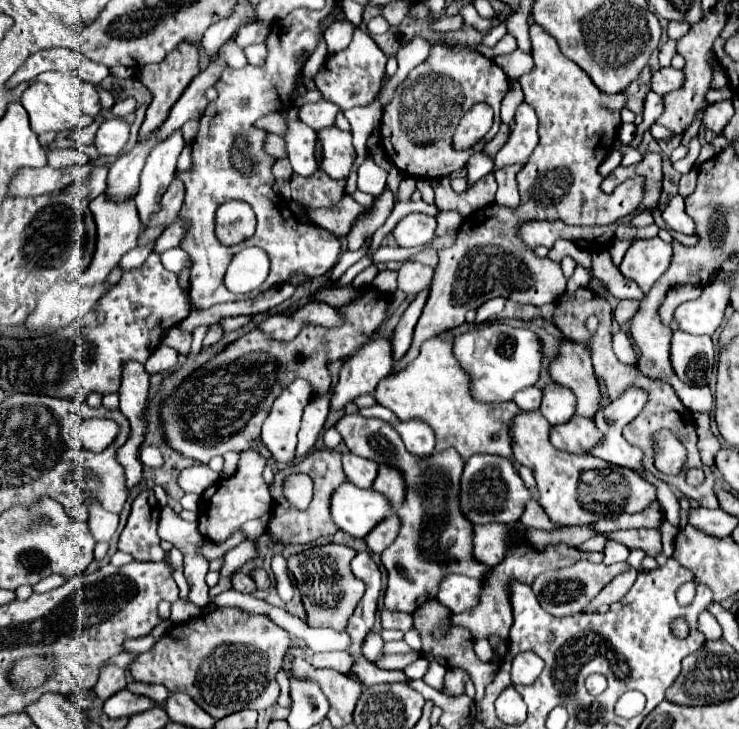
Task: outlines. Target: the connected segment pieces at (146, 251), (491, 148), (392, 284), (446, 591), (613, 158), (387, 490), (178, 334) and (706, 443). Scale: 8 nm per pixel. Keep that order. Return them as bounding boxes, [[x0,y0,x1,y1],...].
[[118,241,154,273],[484,122,509,157],[372,269,396,291],[438,575,482,613],[598,151,620,177],[372,467,404,513],[162,325,192,355],[692,413,720,468]]

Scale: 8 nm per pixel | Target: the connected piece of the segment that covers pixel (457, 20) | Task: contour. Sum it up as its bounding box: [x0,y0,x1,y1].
[432,15,464,31]

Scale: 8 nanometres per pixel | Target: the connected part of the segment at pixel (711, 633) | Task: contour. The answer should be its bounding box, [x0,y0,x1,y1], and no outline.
[698,611,722,639]

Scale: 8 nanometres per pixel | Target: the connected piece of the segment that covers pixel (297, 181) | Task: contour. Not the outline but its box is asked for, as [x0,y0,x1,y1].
[292,171,346,207]

